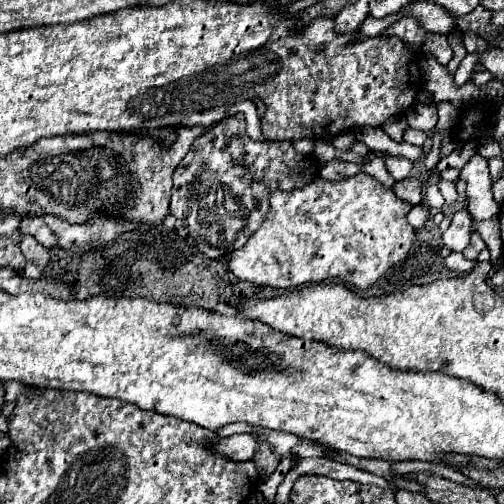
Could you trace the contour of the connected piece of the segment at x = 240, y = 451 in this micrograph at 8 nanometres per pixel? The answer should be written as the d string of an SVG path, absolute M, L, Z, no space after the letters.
M242 433L242 435L230 435L230 437L220 439L218 443L212 445L212 451L232 461L248 461L254 457L258 447L260 443L256 435Z

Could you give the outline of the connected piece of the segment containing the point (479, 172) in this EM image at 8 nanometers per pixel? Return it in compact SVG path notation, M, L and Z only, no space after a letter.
M478 153L462 167L460 179L466 181L466 203L474 221L486 221L500 213L500 205L492 197L492 181L488 173L488 159Z

